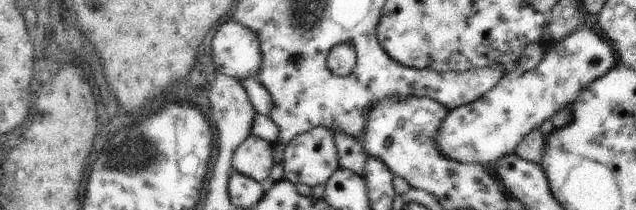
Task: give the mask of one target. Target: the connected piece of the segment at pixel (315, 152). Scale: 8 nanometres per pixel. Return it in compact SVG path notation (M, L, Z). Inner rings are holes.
M314 127L308 133L294 137L284 149L282 167L284 167L284 179L294 185L304 183L310 189L326 185L326 181L332 177L332 173L340 167L338 165L338 149L334 143L334 133L326 127Z

